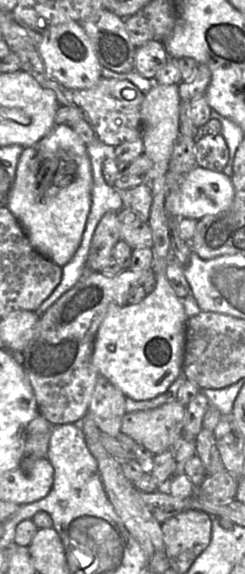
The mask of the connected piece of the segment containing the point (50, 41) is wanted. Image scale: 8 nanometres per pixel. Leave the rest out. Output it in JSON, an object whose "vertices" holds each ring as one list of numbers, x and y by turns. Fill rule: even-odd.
{"vertices":[[71,21,51,27,42,34,37,50,43,62,46,75,69,90,91,88,102,78,102,65,80,23]]}

